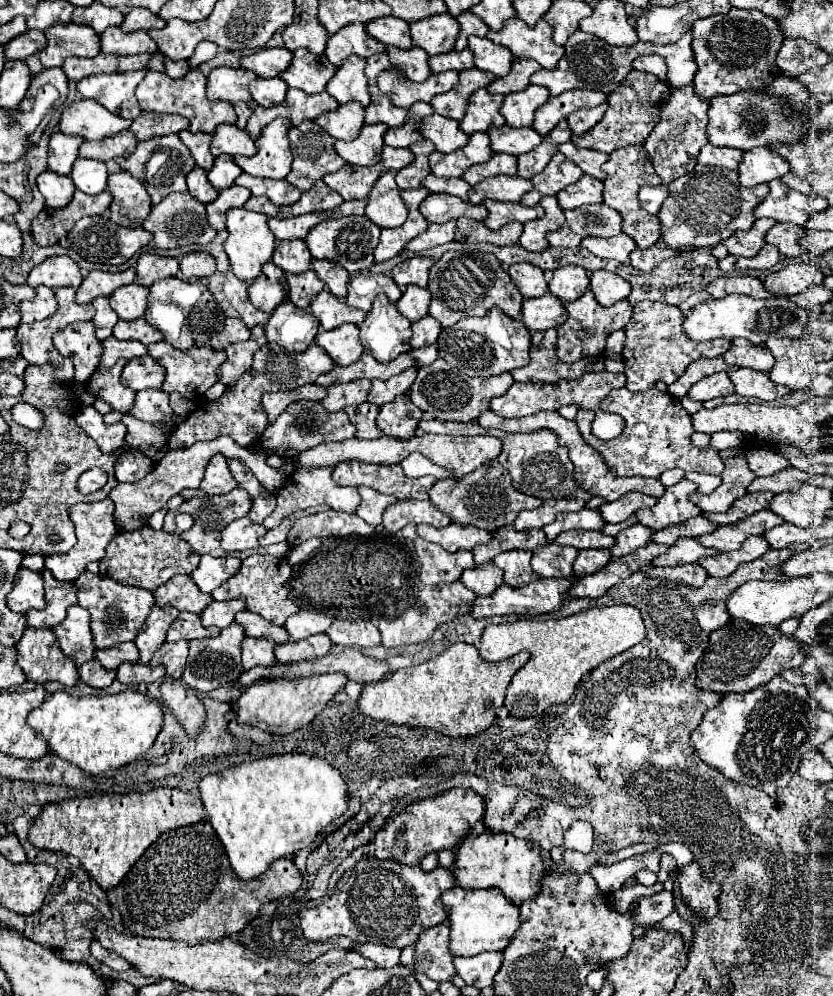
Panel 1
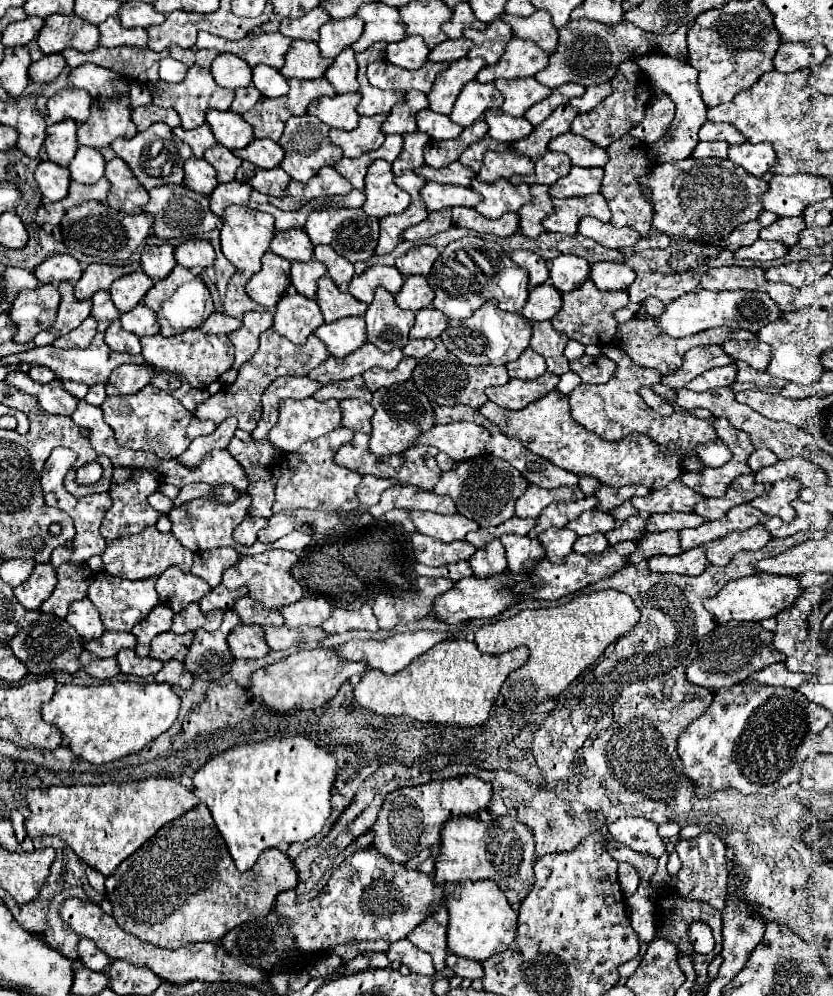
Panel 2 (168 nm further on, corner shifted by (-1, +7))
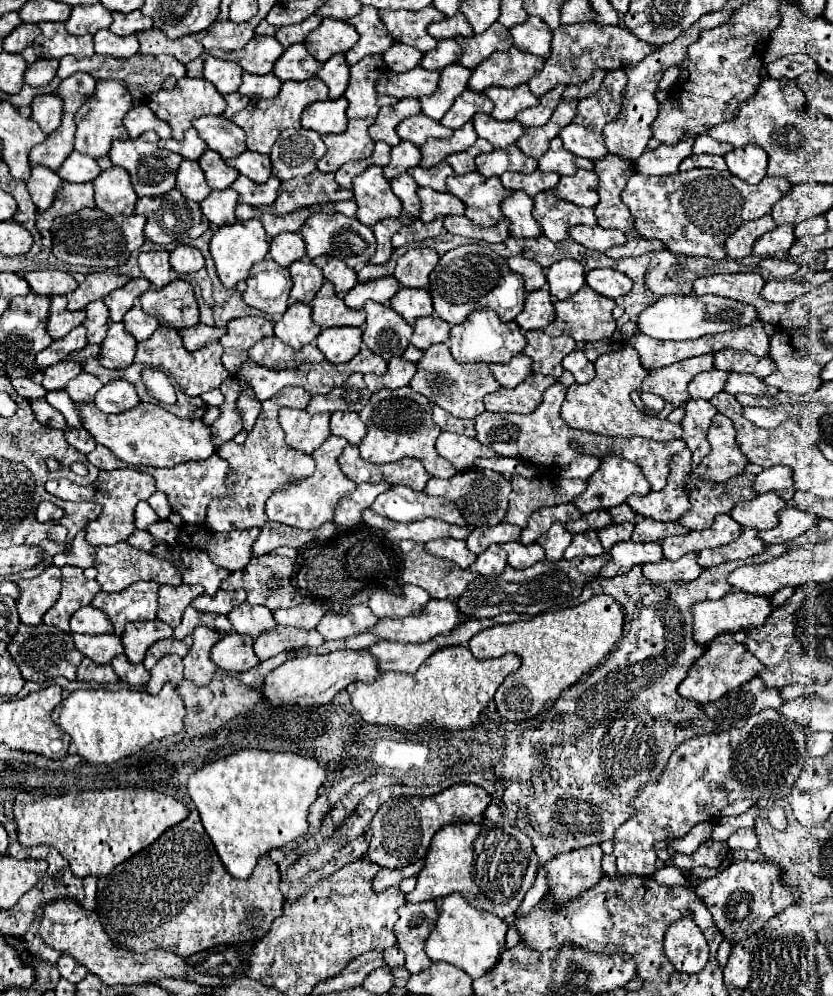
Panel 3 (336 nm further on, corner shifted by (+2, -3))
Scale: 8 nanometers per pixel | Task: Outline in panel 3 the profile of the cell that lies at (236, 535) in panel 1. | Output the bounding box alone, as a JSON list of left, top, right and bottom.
[204,529,258,571]

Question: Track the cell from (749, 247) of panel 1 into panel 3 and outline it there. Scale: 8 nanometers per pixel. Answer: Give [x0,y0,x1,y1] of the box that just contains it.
[726,215,776,259]

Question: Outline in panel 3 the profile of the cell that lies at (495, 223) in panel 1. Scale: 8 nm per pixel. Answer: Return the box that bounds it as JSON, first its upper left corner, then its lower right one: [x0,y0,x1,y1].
[446,171,512,227]

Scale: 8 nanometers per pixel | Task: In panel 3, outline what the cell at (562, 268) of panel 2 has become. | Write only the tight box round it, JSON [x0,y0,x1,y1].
[546,259,584,301]

